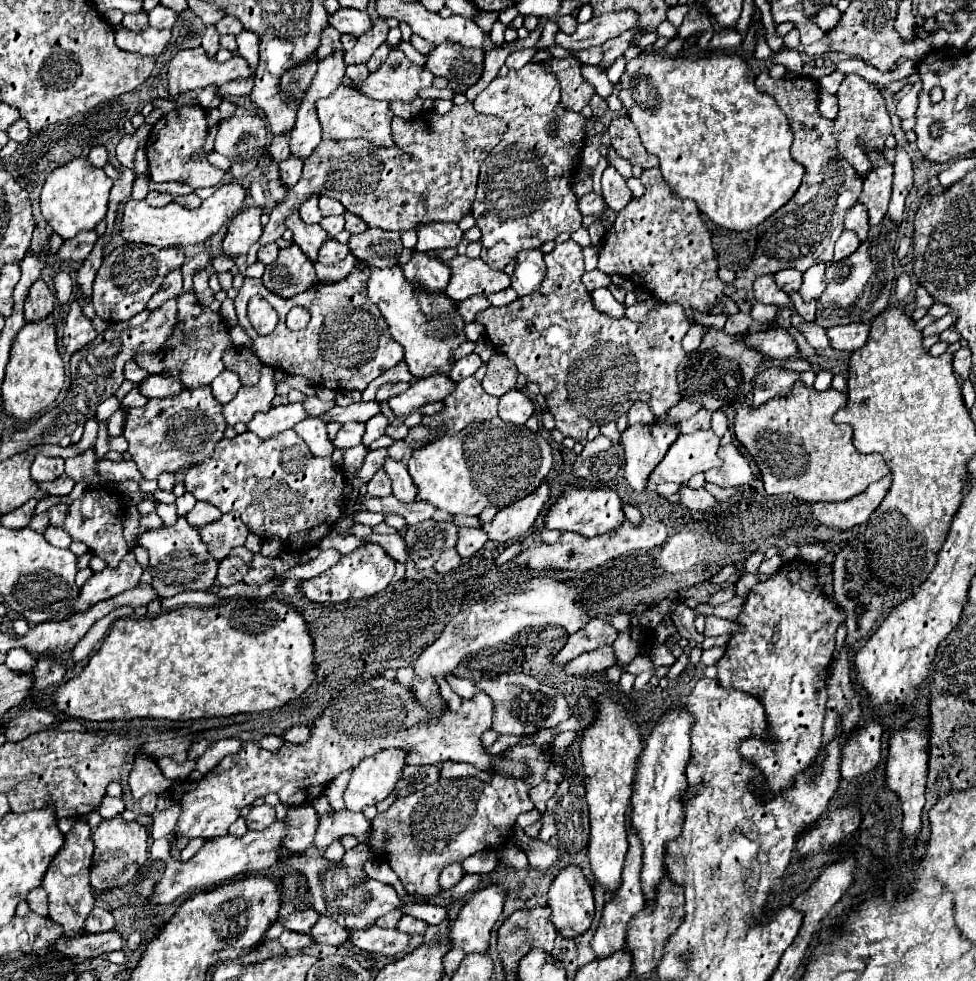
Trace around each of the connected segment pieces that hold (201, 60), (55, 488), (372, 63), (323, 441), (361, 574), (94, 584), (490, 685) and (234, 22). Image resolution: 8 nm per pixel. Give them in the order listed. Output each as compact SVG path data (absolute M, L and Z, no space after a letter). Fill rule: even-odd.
M202 47L178 51L168 65L168 93L172 97L188 91L196 91L208 85L220 87L232 79L250 77L252 71L244 57L234 55L226 63L218 63L216 59L206 57Z
M66 475L56 477L54 481L46 481L46 485L40 485L42 491L48 491L50 495L68 495L74 489L74 481Z
M384 43L384 45L380 45L374 53L372 53L372 57L368 59L368 71L374 71L374 69L378 69L384 61L386 61L386 57L388 57L388 53L390 53L390 47Z
M306 417L298 425L294 425L294 431L306 441L310 451L316 457L330 457L334 447L326 433L326 423L320 417Z
M364 543L358 549L354 549L352 553L342 555L342 559L328 571L324 571L318 577L312 577L308 581L302 581L300 589L310 601L342 603L348 599L362 599L362 597L380 593L392 581L392 577L394 577L394 559L380 545Z
M126 553L118 567L106 567L100 573L94 573L80 591L80 597L74 605L74 613L86 611L90 605L120 595L128 589L134 589L140 581L142 565L136 561L134 553Z
M500 675L492 679L478 679L476 685L492 697L496 705L494 713L494 725L492 729L506 735L524 735L534 733L542 727L556 727L558 723L566 721L572 715L572 709L562 693L558 693L552 685L538 683L534 677L528 675Z
M226 15L226 17L224 17L224 19L220 19L214 27L218 29L218 33L220 33L220 35L226 35L226 33L236 35L236 33L240 33L240 31L242 31L242 25L240 25L240 21L238 21L234 15Z

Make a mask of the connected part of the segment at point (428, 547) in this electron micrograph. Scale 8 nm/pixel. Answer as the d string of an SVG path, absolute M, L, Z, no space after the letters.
M434 519L422 521L418 525L410 525L404 533L406 547L410 559L418 569L430 569L442 551L452 549L458 541L458 525L440 523Z

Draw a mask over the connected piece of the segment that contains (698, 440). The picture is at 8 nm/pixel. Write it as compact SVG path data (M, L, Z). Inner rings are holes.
M712 429L680 435L654 473L650 473L650 483L658 485L664 481L674 481L682 485L696 473L720 467L722 459L718 457L718 447L720 437Z

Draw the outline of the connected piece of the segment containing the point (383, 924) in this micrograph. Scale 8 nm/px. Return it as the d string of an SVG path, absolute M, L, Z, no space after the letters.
M397 909L380 917L378 920L376 920L374 925L381 928L394 928L401 916L402 911Z

